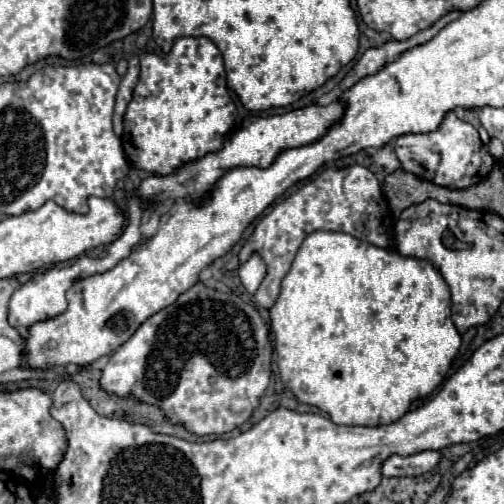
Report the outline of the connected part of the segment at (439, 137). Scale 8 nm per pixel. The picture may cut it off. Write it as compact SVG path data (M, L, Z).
M449 111L435 131L401 135L393 141L393 145L405 171L449 189L467 189L475 183L481 183L495 165L495 159L491 157L489 147L479 139L477 129L459 119L455 111Z

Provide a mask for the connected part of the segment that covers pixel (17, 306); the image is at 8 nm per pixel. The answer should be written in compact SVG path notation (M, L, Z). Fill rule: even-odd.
M129 197L129 205L131 205L131 211L129 211L129 223L123 231L123 235L119 237L121 243L113 243L109 247L109 253L103 257L103 259L95 259L95 257L79 257L73 265L69 267L53 267L45 273L39 273L35 277L31 277L25 285L21 285L13 295L11 295L11 301L9 301L9 323L11 327L19 329L19 327L31 327L33 323L39 323L39 321L45 321L45 319L51 319L51 317L57 317L61 315L65 309L67 309L67 301L65 301L65 291L77 281L77 279L85 279L85 277L91 277L91 275L97 275L97 273L105 273L109 269L113 269L121 259L125 259L129 253L131 253L131 247L135 247L141 239L141 211L139 211L139 203L137 203L137 197Z

